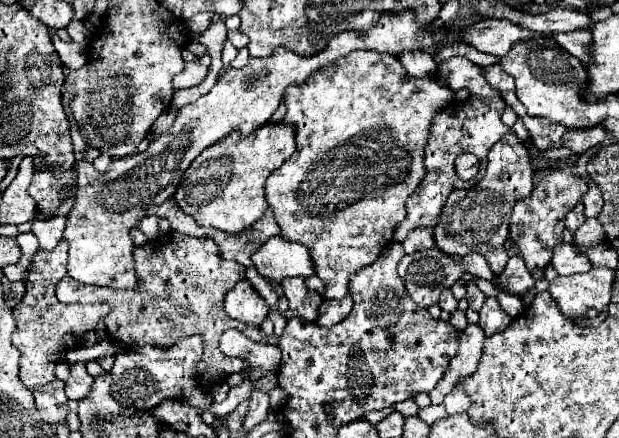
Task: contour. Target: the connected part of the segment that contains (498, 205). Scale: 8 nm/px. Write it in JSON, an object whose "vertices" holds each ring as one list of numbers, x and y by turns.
{"vertices":[[511,131,509,139,501,139,501,143,495,143,491,147,485,177,471,189,457,189,449,195,441,213,443,217,433,229,435,231,433,239,437,249,459,257,465,257,469,253,479,253,487,259,493,273,503,271,509,259,503,243,509,235,511,209,513,203,531,195,533,181,535,181,535,169,531,167,531,153,519,143,515,133]]}

